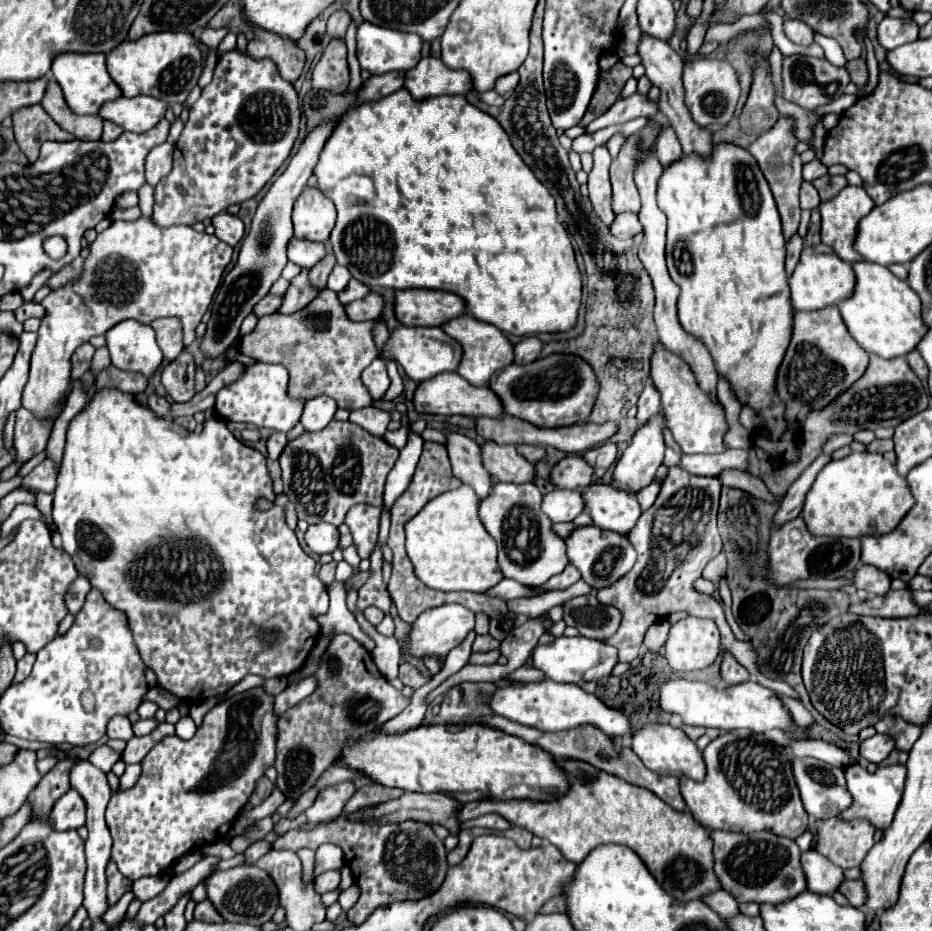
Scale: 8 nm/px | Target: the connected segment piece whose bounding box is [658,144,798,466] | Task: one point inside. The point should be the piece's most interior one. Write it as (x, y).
(734, 298)

